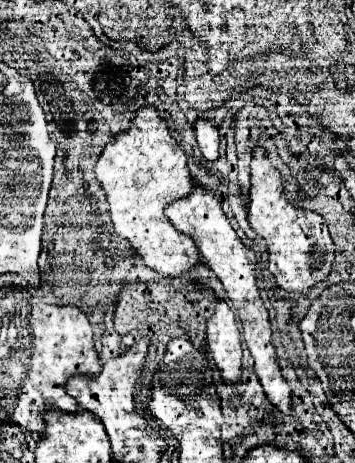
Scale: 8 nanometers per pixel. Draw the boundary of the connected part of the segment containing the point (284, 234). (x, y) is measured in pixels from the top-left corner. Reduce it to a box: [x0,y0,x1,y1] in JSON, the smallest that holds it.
[248,148,334,296]

